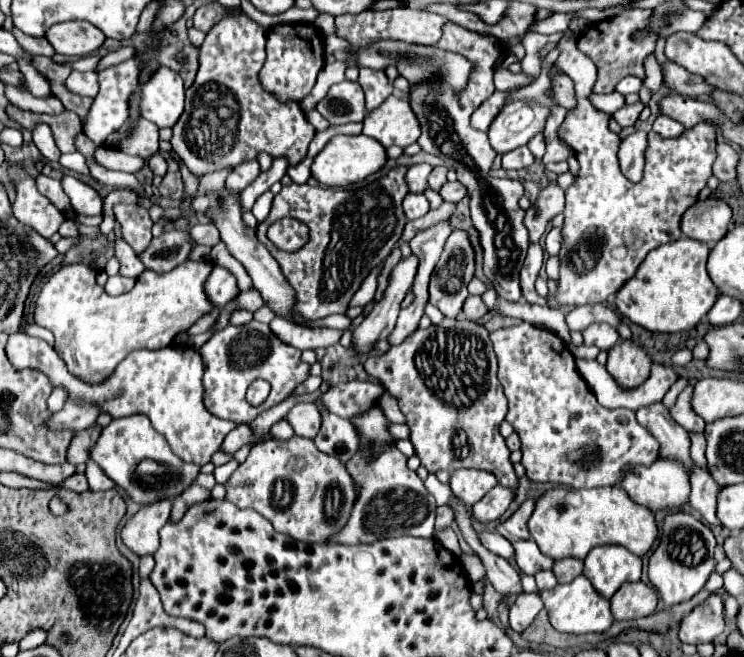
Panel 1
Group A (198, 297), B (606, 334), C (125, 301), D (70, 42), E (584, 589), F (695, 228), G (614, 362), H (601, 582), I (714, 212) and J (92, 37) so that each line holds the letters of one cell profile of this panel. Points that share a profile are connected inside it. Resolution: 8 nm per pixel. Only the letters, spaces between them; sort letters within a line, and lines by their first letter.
A C
B
D J
E
F I
G
H

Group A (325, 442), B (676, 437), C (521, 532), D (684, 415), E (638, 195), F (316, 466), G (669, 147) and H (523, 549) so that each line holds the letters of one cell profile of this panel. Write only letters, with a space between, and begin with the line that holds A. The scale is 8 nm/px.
A
B
C
D
E G
F
H

